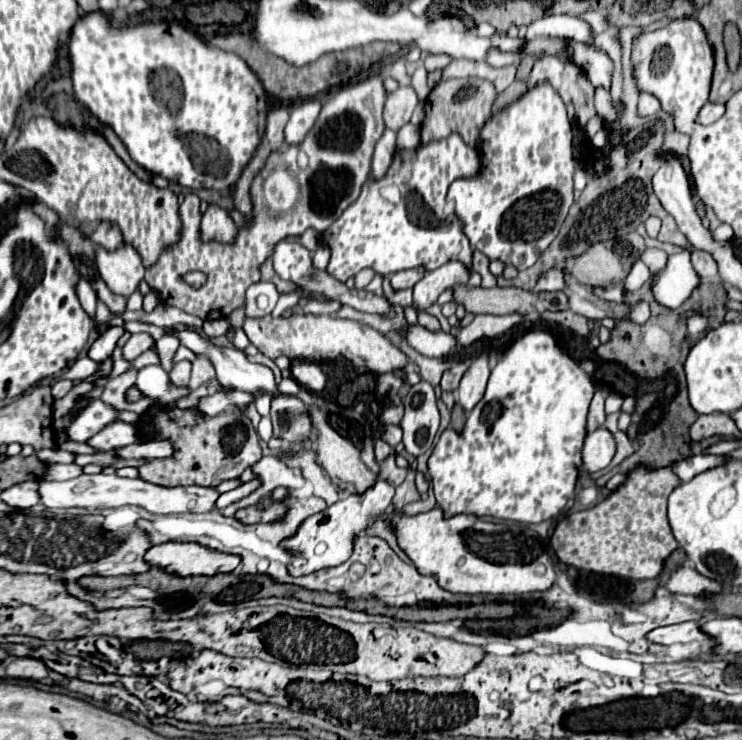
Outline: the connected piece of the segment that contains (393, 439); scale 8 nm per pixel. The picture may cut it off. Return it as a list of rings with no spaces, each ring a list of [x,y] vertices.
[[[386,425],[383,428],[381,439],[394,448],[402,441],[402,430],[397,425]]]

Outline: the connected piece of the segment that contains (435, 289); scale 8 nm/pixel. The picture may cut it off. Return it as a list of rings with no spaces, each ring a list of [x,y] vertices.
[[[449,261],[443,267],[429,271],[415,287],[413,287],[413,305],[419,309],[427,309],[437,301],[437,297],[453,289],[457,285],[467,283],[471,277],[471,269],[459,261]]]

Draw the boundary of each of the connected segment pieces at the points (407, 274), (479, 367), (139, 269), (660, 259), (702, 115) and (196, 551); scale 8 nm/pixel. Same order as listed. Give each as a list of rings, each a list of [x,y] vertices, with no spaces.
[[[425,267],[405,269],[405,271],[401,271],[401,273],[393,273],[393,275],[391,275],[391,285],[393,285],[393,289],[411,289],[425,273],[427,273]]]
[[[483,351],[471,363],[471,367],[465,371],[465,375],[459,383],[459,389],[457,389],[457,399],[467,413],[473,409],[473,405],[477,405],[477,401],[481,401],[481,397],[485,393],[485,387],[487,387],[489,373],[491,373],[489,351]]]
[[[123,245],[115,251],[95,247],[95,263],[107,287],[123,297],[129,297],[133,291],[137,291],[145,275],[141,255],[131,245]]]
[[[645,249],[641,253],[641,261],[651,269],[651,273],[655,273],[655,271],[661,271],[665,267],[667,253],[661,249]]]
[[[705,103],[703,109],[697,115],[697,123],[699,125],[709,125],[713,121],[717,121],[721,117],[721,113],[725,113],[725,105],[717,105],[717,103]]]
[[[169,541],[163,545],[153,545],[145,553],[145,561],[151,563],[153,567],[161,567],[169,573],[187,577],[187,575],[231,573],[241,563],[241,557],[203,547],[199,543]]]

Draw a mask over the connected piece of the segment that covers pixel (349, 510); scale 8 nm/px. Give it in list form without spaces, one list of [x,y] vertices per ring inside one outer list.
[[[379,479],[365,493],[351,493],[345,499],[337,501],[335,505],[327,507],[325,511],[315,513],[309,519],[305,519],[293,537],[281,541],[283,549],[287,549],[291,553],[299,553],[301,557],[307,559],[307,563],[299,569],[289,567],[289,573],[291,575],[305,575],[305,573],[325,569],[325,567],[335,567],[335,565],[341,565],[343,561],[347,561],[353,551],[353,537],[359,531],[363,531],[365,527],[369,527],[379,515],[385,513],[385,509],[391,505],[393,493],[395,493],[395,487],[389,481]]]

